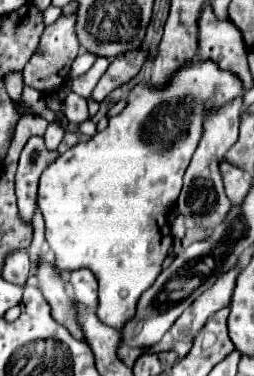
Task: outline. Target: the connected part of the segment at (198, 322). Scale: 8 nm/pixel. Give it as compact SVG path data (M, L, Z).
M230 270L226 272L226 276L220 276L212 288L208 288L182 312L182 316L172 324L170 336L176 342L192 342L194 336L202 330L202 326L210 320L210 316L230 304L234 284L236 270Z

